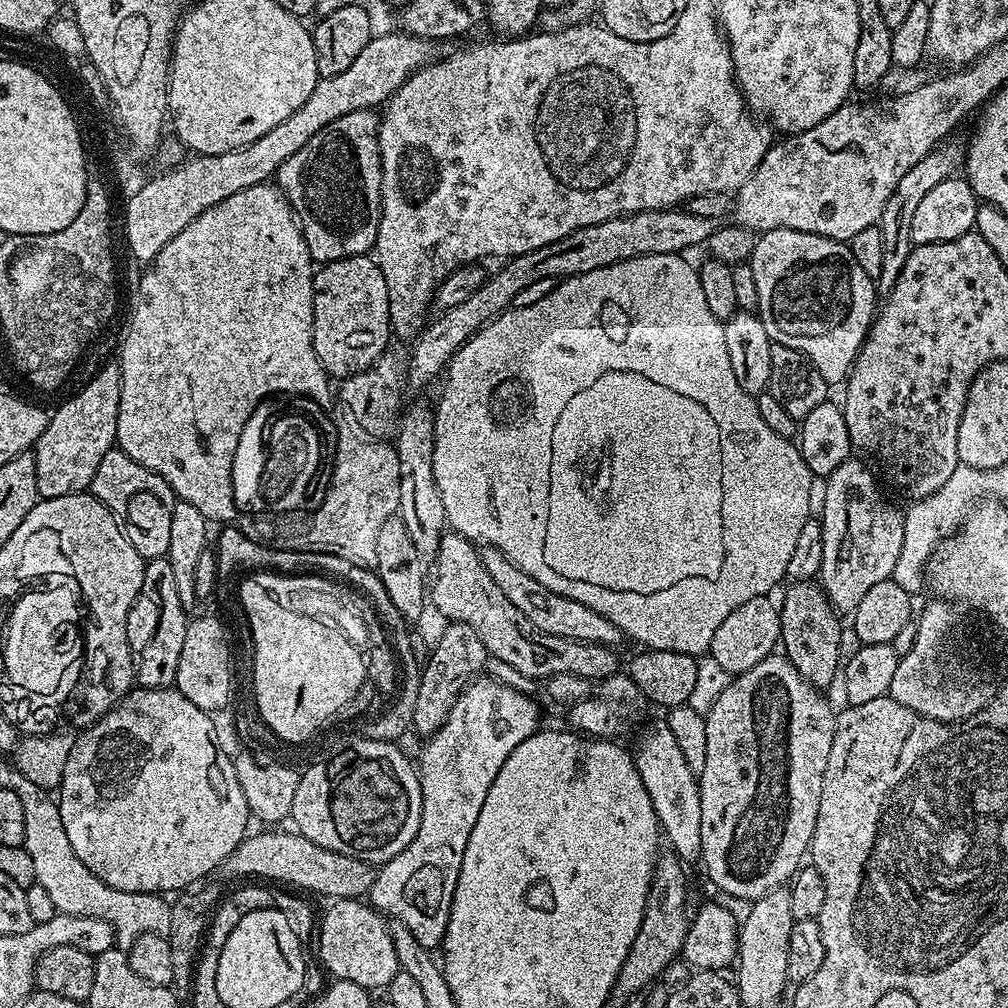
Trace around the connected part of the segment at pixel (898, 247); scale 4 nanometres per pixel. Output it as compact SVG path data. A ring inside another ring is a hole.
M945 142L930 154L926 154L926 158L922 158L922 162L918 162L918 166L913 166L898 181L898 186L894 186L894 194L890 194L890 199L886 201L878 225L882 230L882 270L874 280L881 297L886 298L891 294L892 287L898 282L898 274L902 274L902 266L906 266L906 258L910 258L914 247L910 229L914 222L914 214L918 210L919 204L922 203L922 198L926 198L926 194L930 194L930 190L934 190L934 186L938 186L943 180L953 179L959 173L956 171L959 168L961 171L965 167L965 145L952 143Z

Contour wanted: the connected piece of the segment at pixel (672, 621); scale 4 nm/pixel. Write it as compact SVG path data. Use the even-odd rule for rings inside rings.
M654 254L653 256L639 256L623 260L610 266L602 266L598 270L590 270L586 274L567 277L557 283L556 289L542 302L534 302L534 306L525 308L509 308L500 313L495 320L484 325L479 332L475 332L465 344L457 350L455 356L446 365L446 377L448 381L444 384L444 393L440 396L440 401L434 404L434 480L438 482L438 490L442 494L442 506L446 506L447 527L465 536L467 540L479 542L484 546L497 548L510 562L514 562L530 578L542 582L546 590L554 594L562 594L574 602L582 602L582 606L590 606L590 610L598 610L602 618L610 618L614 626L625 637L637 640L640 646L651 650L670 650L678 654L687 656L703 657L711 649L714 642L714 634L718 626L733 610L738 610L742 602L750 602L750 598L768 596L771 588L781 579L788 575L790 558L794 554L794 546L798 542L798 534L802 534L802 526L810 518L808 512L812 508L812 483L814 477L806 462L800 456L799 447L791 439L779 436L774 430L766 426L765 419L759 414L757 401L750 394L738 386L738 378L734 378L734 369L730 366L730 353L726 350L726 334L724 325L714 314L710 314L710 306L706 306L706 298L702 295L702 282L700 273L695 267L684 261L683 255L677 254Z

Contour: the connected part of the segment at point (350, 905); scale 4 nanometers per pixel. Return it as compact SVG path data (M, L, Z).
M363 899L332 900L320 920L320 960L336 980L354 982L369 990L387 989L400 963L388 933L388 920Z

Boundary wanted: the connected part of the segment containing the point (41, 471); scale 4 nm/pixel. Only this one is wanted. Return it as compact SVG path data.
M108 364L77 396L72 396L60 409L51 413L46 430L36 439L34 455L38 470L38 497L45 500L84 494L92 487L92 479L102 458L116 444L116 415L120 413L120 365Z

